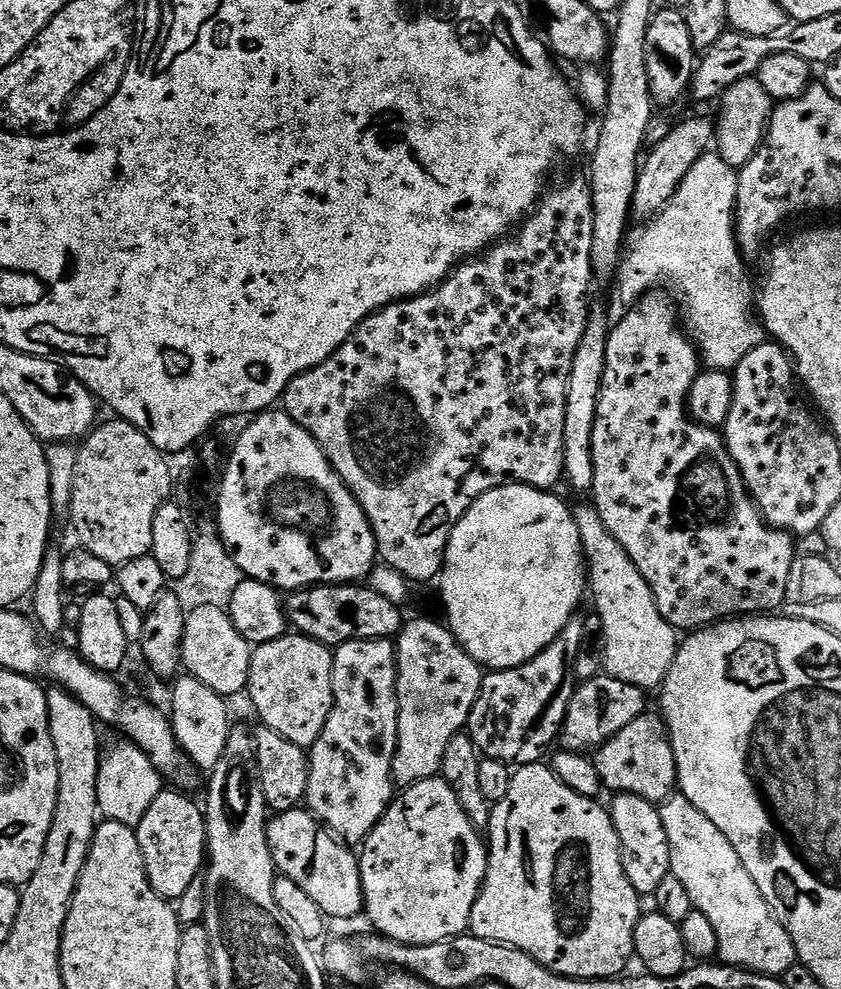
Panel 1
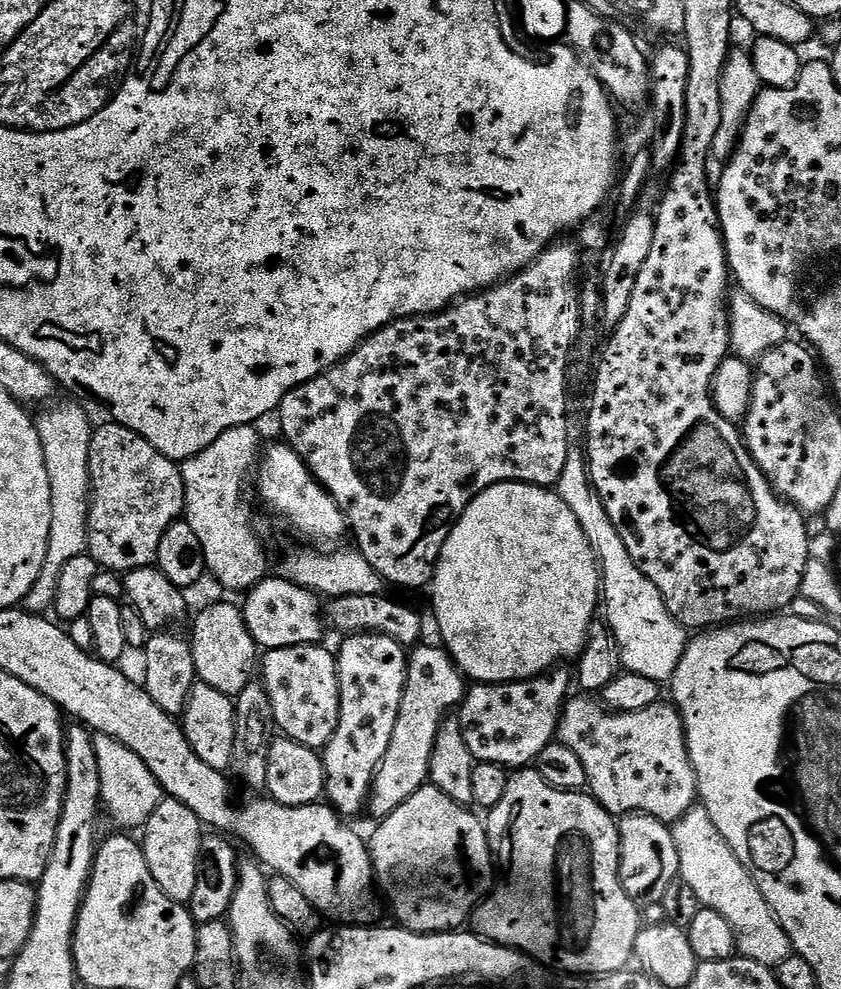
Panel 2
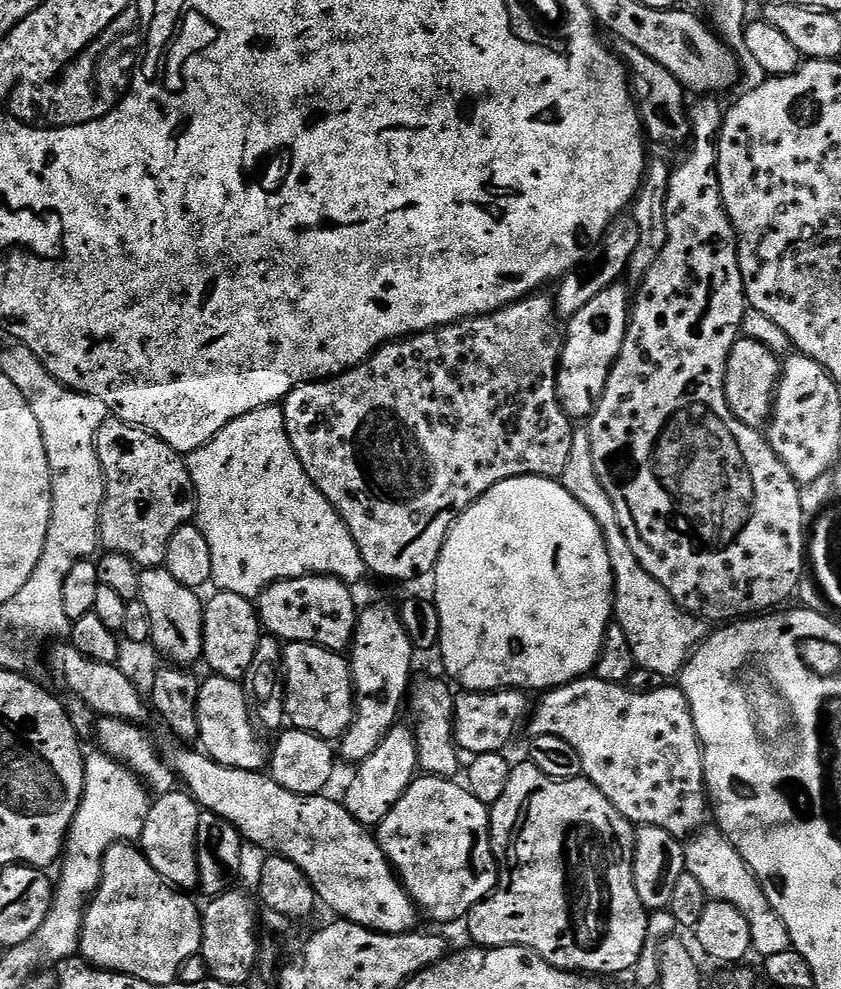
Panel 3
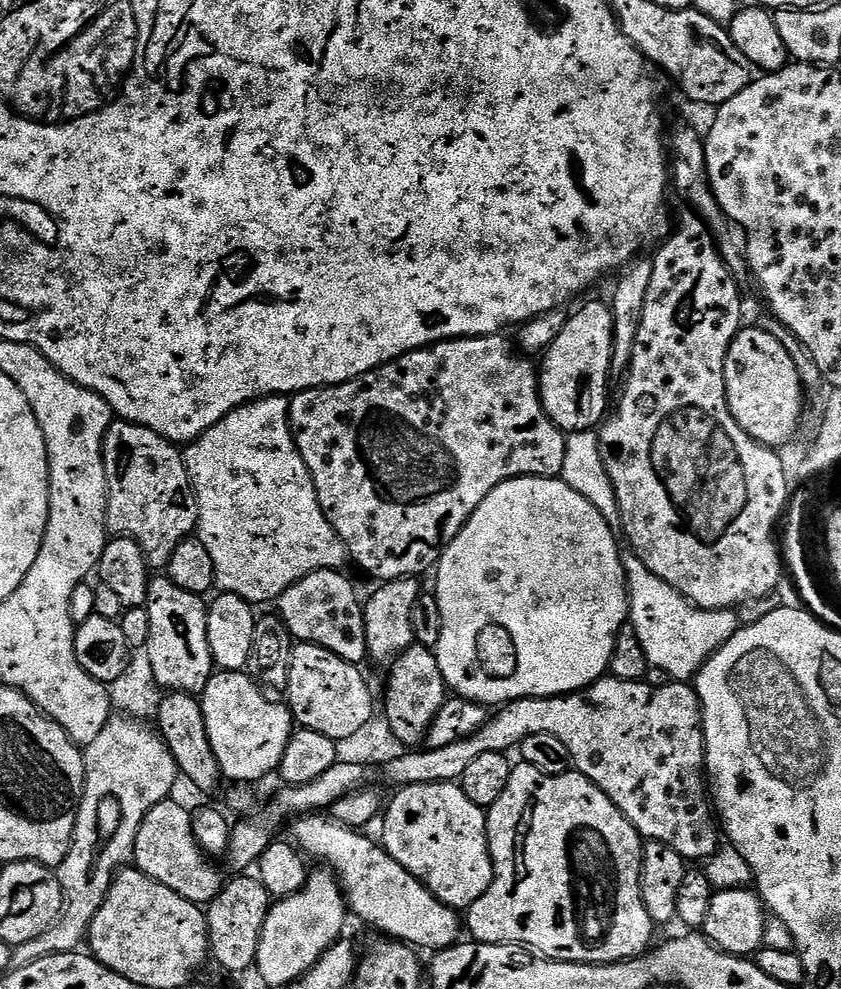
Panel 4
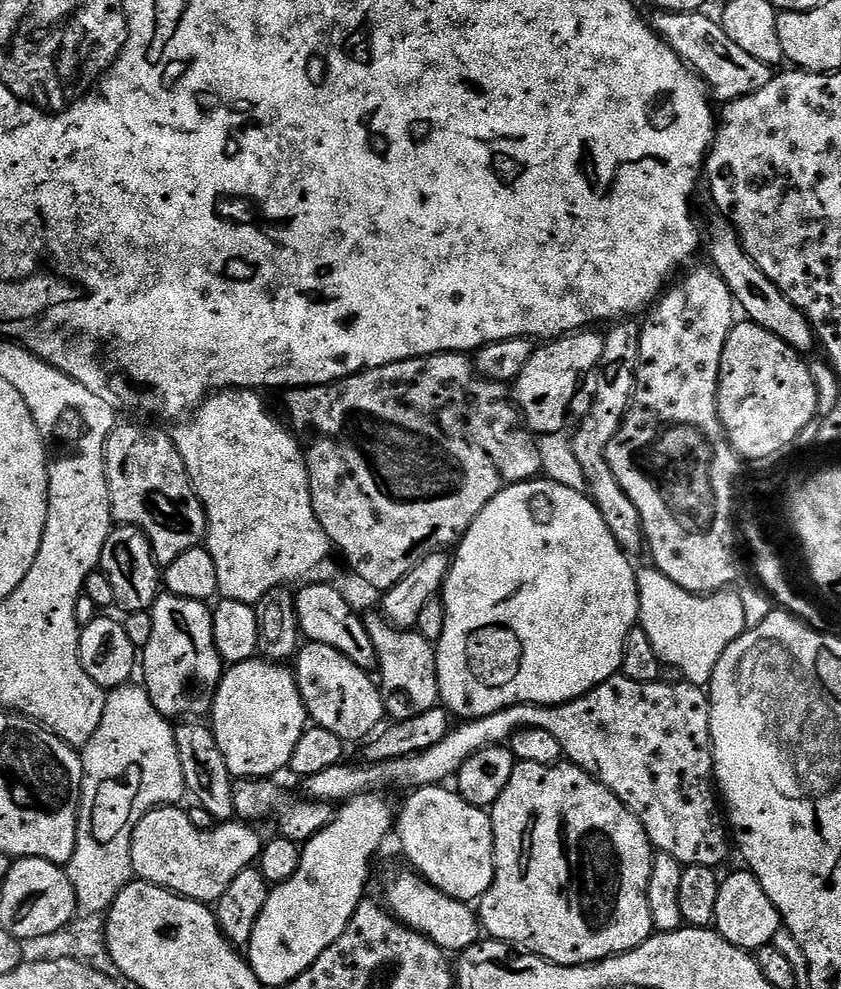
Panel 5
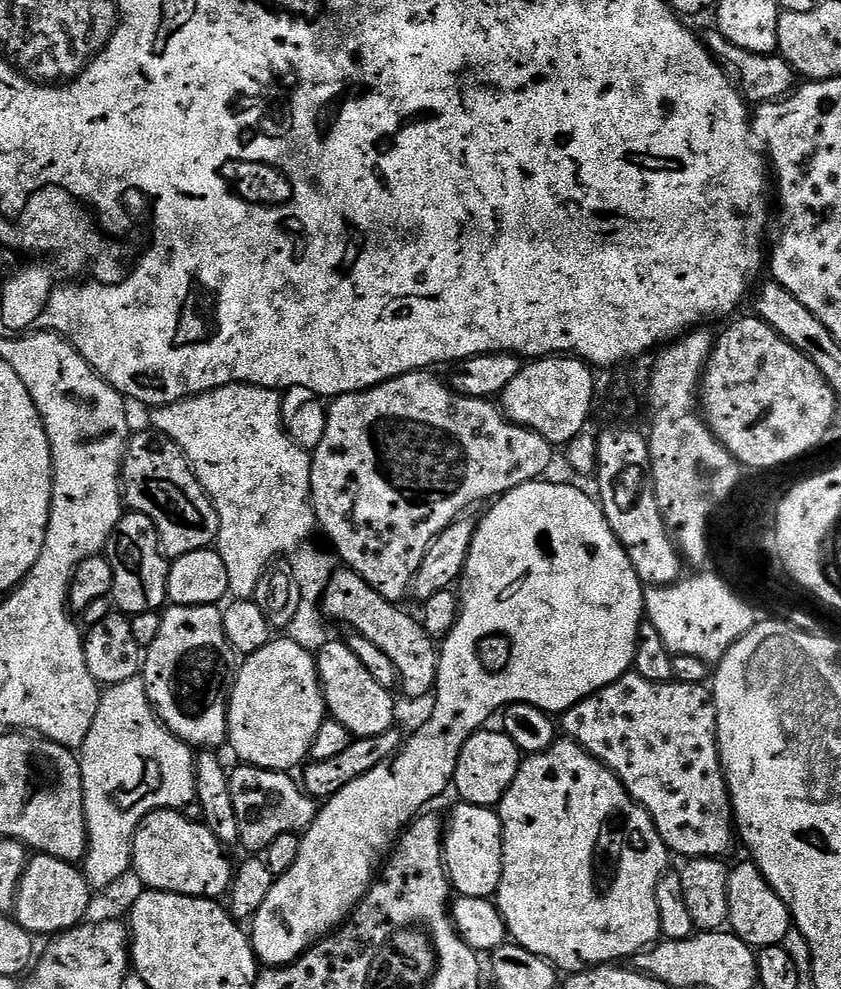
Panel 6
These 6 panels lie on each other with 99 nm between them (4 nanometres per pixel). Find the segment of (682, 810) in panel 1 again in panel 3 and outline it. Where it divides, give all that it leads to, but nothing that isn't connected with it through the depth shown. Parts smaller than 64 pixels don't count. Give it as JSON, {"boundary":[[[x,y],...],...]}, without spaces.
{"boundary":[[[708,826],[687,841],[684,849],[684,867],[687,872],[698,878],[699,885],[709,900],[730,902],[742,912],[749,927],[752,928],[752,946],[757,957],[782,954],[782,950],[792,947],[792,939],[778,914],[770,906],[758,878],[746,866],[742,854],[724,837],[719,828]]]}

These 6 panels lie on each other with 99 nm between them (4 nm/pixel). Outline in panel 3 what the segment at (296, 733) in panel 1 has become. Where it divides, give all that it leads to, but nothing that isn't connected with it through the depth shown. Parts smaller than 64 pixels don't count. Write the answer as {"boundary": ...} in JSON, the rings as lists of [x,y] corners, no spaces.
{"boundary":[[[306,642],[285,643],[283,650],[282,679],[287,723],[329,742],[343,737],[356,715],[356,693],[352,687],[349,661],[341,653]]]}

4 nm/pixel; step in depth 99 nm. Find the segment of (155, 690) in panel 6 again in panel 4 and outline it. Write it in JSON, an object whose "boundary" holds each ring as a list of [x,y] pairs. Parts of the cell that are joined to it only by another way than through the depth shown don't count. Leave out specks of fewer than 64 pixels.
{"boundary":[[[160,574],[148,581],[148,617],[150,638],[147,650],[151,667],[161,689],[168,692],[203,693],[214,674],[212,651],[208,641],[208,604],[204,596],[182,590],[167,575]]]}

